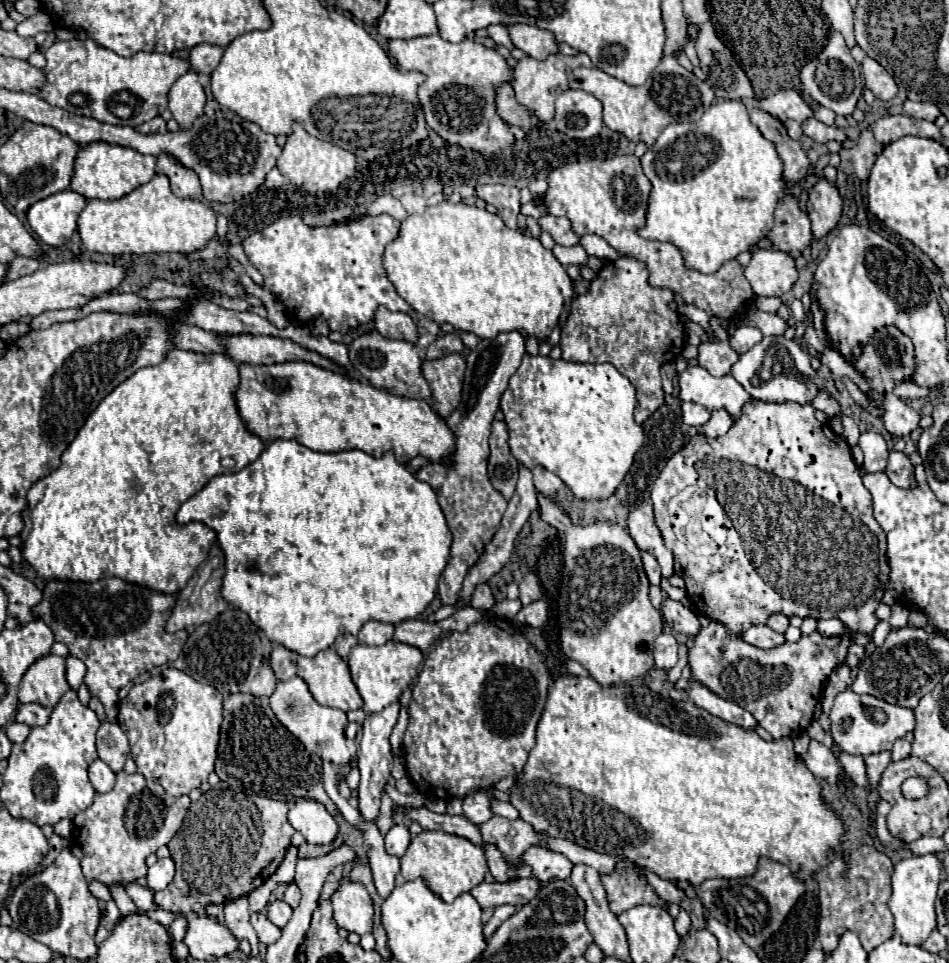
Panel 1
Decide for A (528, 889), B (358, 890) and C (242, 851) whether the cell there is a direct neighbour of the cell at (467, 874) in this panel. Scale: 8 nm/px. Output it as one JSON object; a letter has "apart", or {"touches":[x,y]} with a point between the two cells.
{"A":{"touches":[477,885]},"B":"apart","C":"apart"}

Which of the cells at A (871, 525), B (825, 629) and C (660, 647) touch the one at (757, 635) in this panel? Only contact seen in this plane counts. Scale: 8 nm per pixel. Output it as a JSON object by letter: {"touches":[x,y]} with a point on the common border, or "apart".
{"A":{"touches":[751,626]},"B":"apart","C":"apart"}

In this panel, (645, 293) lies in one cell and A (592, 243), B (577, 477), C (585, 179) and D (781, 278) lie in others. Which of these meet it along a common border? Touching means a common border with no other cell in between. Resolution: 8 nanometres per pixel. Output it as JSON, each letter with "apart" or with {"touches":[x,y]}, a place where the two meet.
{"A":{"touches":[612,260]},"B":{"touches":[619,373]},"C":{"touches":[649,273]},"D":"apart"}

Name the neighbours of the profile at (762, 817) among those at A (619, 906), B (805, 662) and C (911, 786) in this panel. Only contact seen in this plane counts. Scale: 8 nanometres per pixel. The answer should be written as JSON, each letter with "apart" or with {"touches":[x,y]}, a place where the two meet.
{"A":{"touches":[630,860]},"B":{"touches":[784,736]},"C":"apart"}

